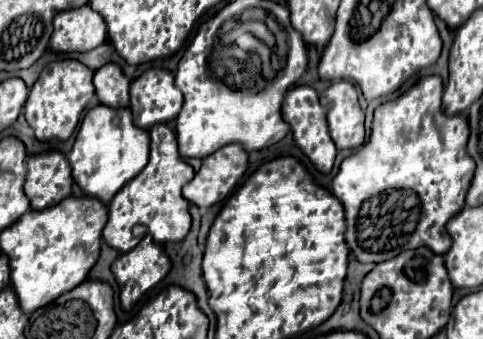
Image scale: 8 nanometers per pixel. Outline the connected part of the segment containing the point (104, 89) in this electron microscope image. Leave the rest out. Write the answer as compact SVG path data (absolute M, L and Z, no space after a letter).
M115 63L103 65L95 71L95 91L103 105L107 107L129 107L129 79L123 75L121 67Z

